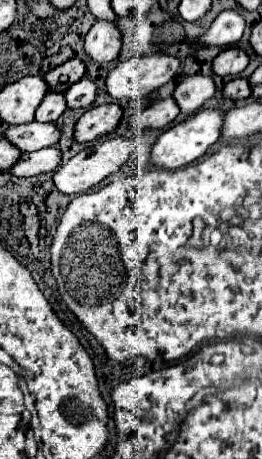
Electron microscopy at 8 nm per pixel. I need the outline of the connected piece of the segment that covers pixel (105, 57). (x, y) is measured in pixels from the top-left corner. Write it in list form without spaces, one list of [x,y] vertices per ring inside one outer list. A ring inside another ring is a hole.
[[[98,19],[84,41],[84,49],[90,53],[90,57],[98,63],[108,63],[118,57],[122,47],[122,35],[114,21]]]

